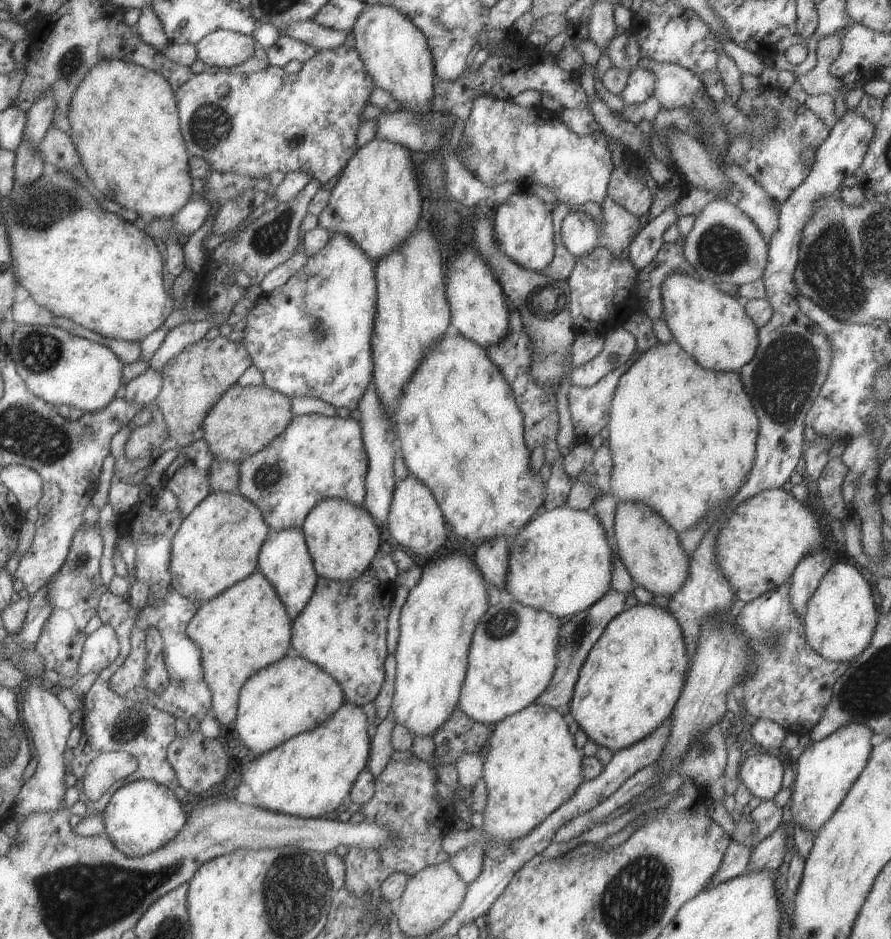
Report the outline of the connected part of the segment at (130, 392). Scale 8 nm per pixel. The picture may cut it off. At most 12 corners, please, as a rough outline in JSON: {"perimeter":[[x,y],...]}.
{"perimeter":[[150,366],[124,386],[124,398],[153,405],[163,374]]}

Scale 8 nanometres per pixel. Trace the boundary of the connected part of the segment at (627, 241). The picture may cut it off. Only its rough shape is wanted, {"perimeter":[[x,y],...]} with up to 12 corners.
{"perimeter":[[609,196],[603,225],[578,209],[564,215],[561,240],[575,257],[604,247],[619,259],[639,233],[636,216]]}

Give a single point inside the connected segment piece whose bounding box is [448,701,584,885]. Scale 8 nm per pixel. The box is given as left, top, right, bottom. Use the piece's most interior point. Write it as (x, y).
(532, 766)

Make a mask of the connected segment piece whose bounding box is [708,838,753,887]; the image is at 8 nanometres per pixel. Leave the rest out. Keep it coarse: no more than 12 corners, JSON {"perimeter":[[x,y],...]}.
{"perimeter":[[732,838],[708,887],[748,872],[751,846]]}

